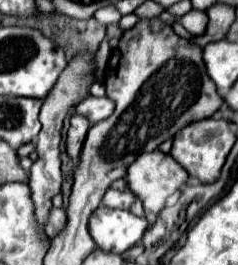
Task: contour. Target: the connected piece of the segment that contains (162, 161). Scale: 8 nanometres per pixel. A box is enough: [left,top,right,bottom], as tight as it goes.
[127,151,187,223]

